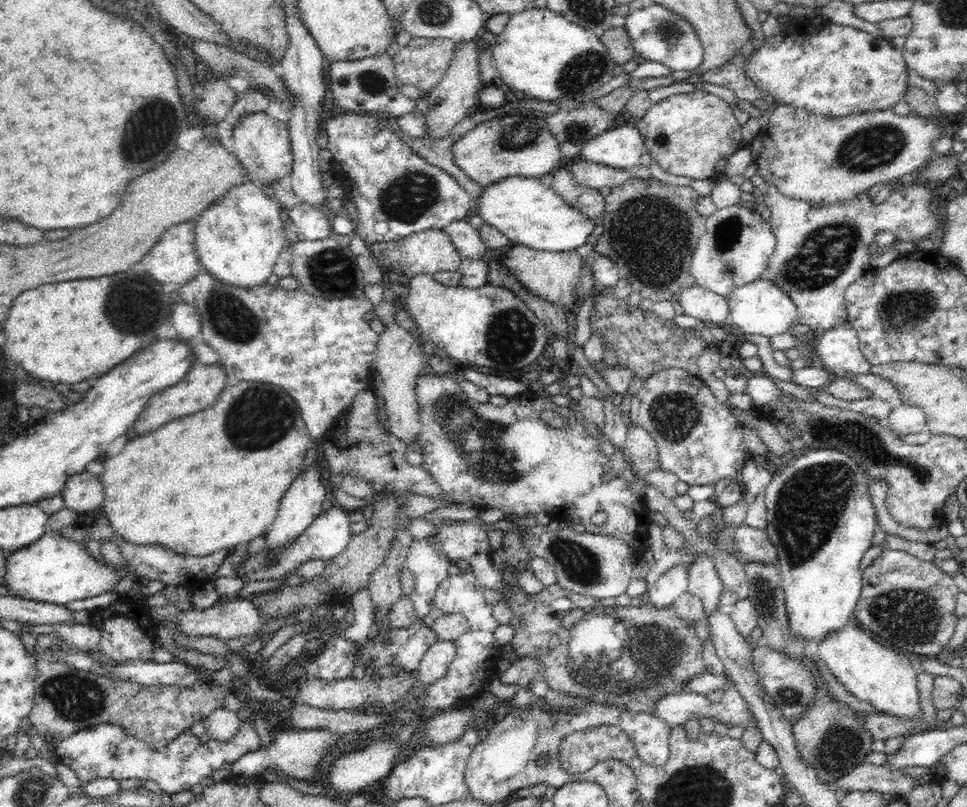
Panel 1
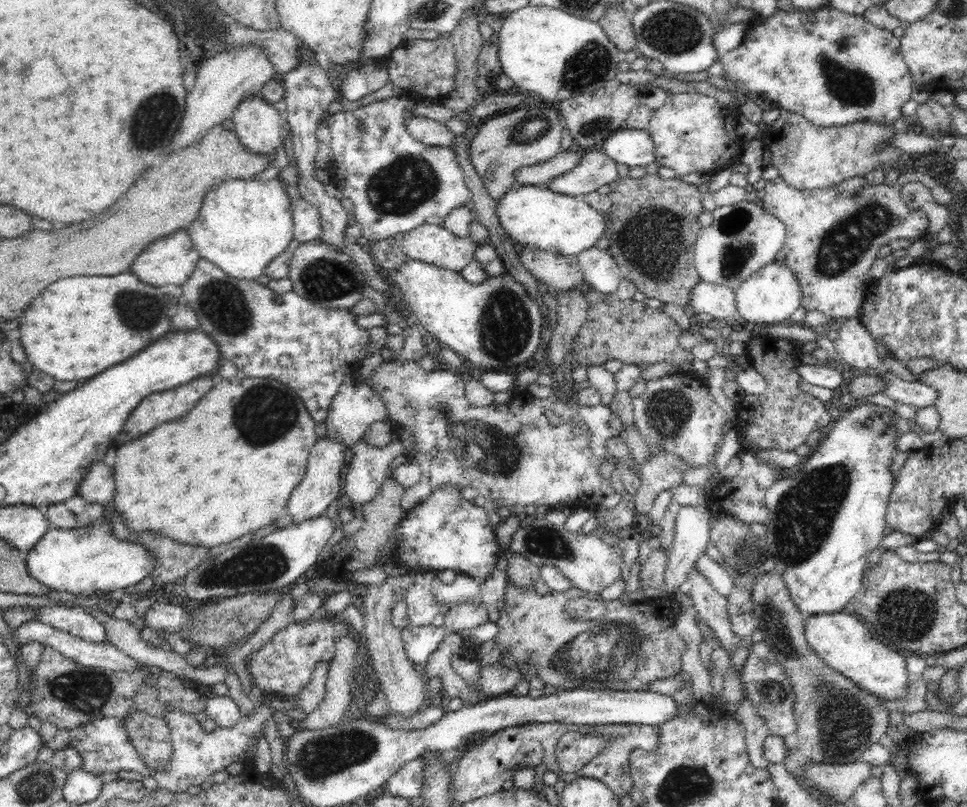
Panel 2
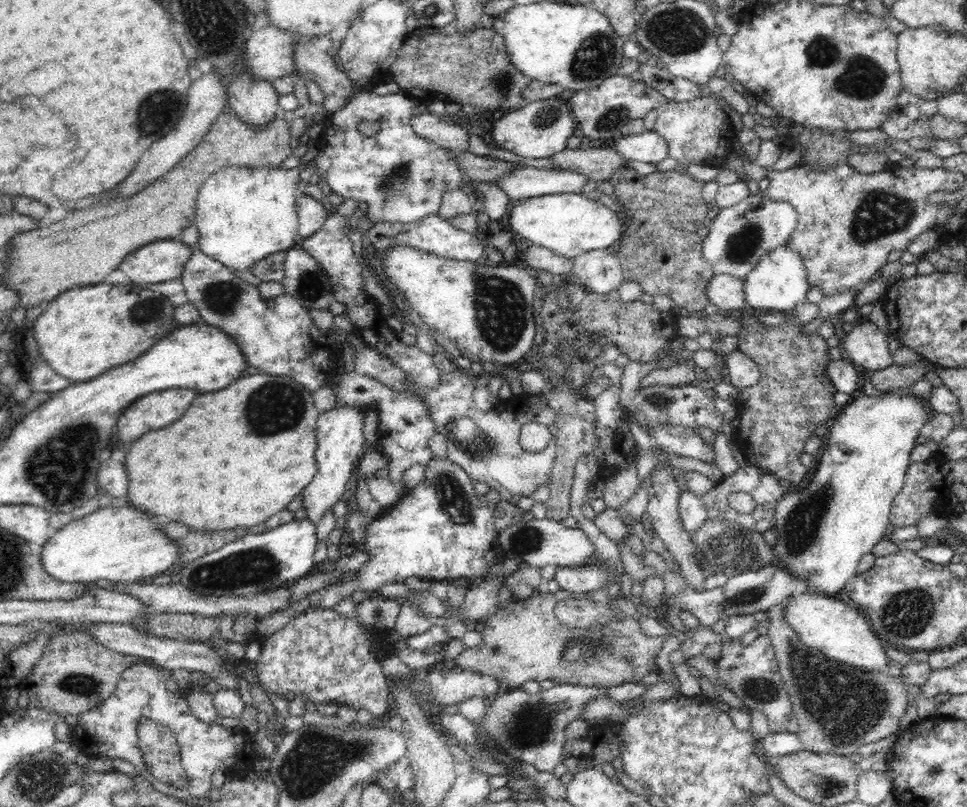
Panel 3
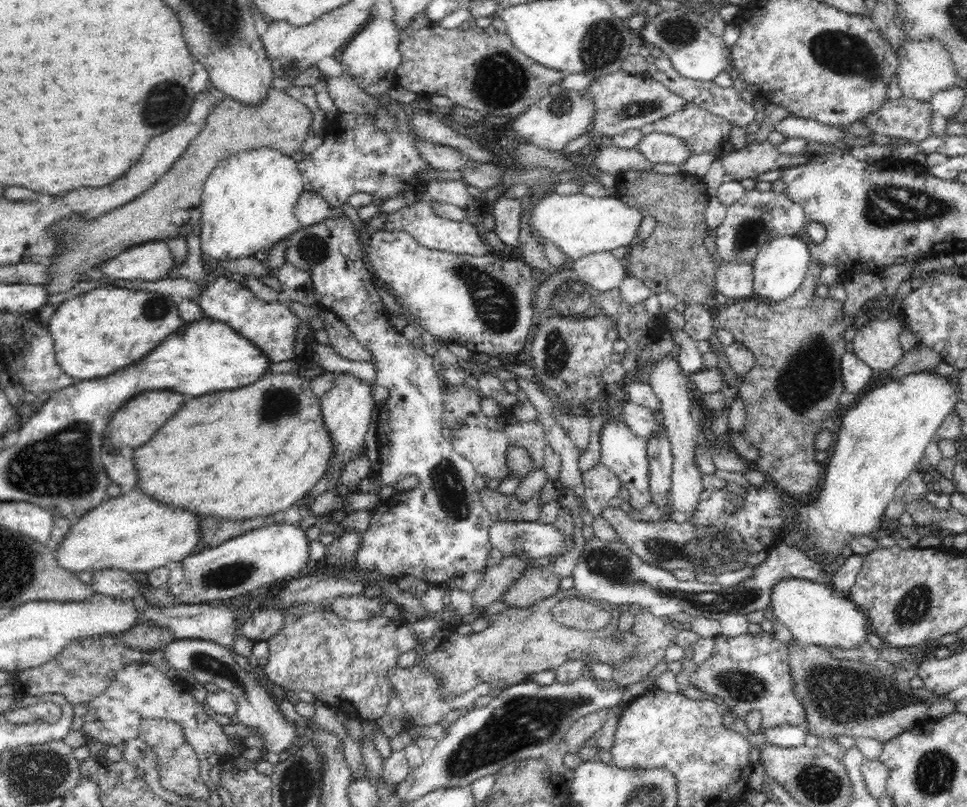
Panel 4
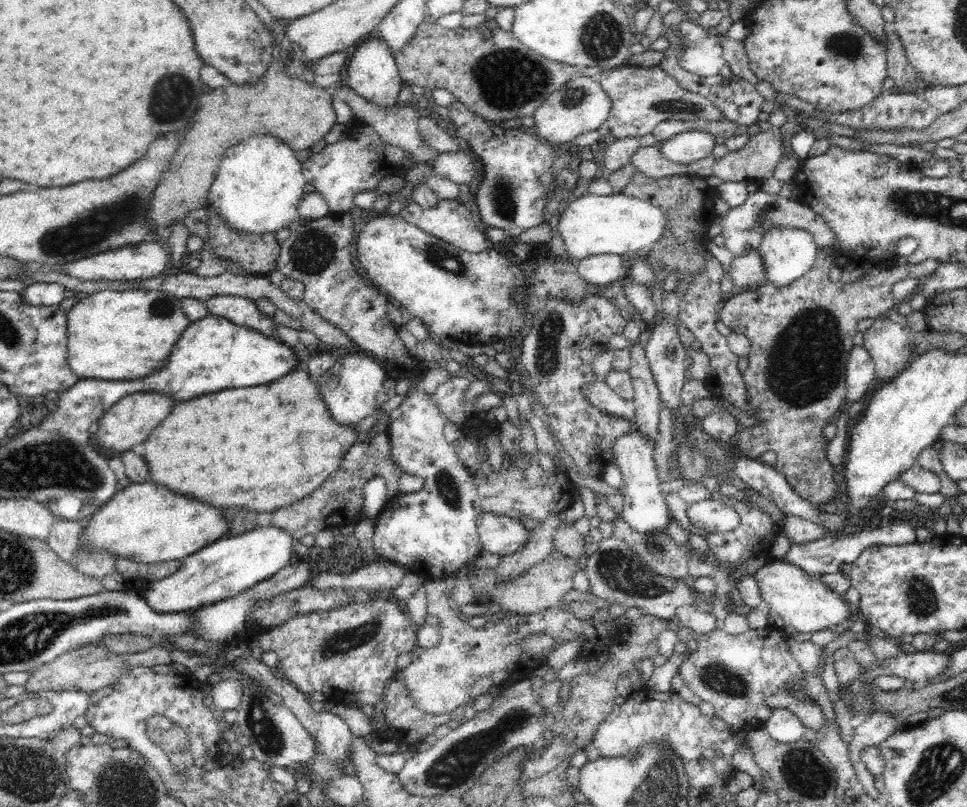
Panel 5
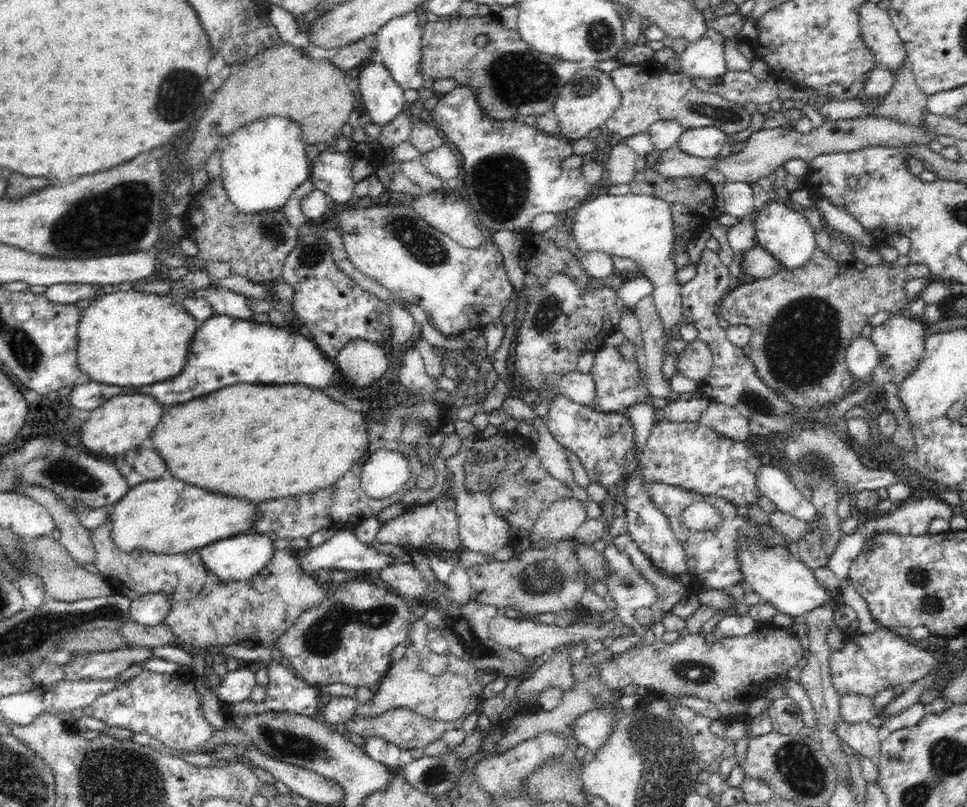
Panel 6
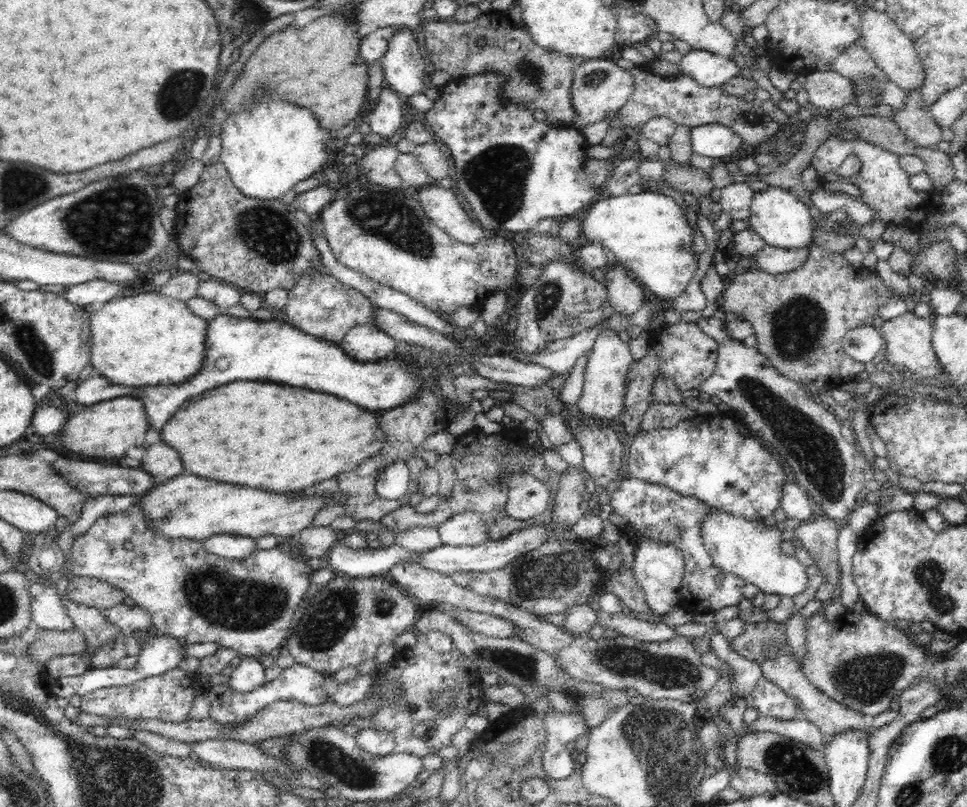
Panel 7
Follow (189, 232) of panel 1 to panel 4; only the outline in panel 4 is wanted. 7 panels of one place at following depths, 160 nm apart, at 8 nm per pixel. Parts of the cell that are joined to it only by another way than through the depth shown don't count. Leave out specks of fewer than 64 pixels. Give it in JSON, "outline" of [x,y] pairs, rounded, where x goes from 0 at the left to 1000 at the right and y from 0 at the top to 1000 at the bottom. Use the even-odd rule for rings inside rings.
{"outline":[[[157,297],[137,305],[110,325],[112,327],[103,327],[100,333],[103,337],[98,338],[110,340],[116,346],[159,349],[176,342],[180,318],[172,297]]]}

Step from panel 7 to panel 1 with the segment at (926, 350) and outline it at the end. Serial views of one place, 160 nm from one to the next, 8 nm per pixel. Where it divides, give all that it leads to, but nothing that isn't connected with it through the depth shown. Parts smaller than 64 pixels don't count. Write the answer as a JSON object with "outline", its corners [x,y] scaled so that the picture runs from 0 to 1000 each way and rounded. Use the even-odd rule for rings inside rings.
{"outline":[[[877,398],[847,414],[840,440],[843,451],[859,461],[900,462],[901,451],[889,434],[886,411]]]}

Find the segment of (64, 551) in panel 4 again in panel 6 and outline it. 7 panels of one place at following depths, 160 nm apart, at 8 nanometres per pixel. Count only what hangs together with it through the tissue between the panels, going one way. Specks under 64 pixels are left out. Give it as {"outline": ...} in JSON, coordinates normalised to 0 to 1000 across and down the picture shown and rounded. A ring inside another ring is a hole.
{"outline":[[[155,595],[139,605],[116,626],[115,662],[120,678],[130,686],[142,680],[161,688],[182,688],[261,658],[265,627],[256,620],[201,605],[186,595]]]}

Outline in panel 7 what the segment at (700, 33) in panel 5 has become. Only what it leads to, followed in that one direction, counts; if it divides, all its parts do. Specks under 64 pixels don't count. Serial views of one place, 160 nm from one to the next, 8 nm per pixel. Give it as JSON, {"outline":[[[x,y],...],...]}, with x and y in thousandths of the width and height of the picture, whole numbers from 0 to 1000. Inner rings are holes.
{"outline":[[[714,62],[706,67],[702,81],[704,90],[730,109],[745,108],[761,92],[766,92],[766,86],[758,74],[730,62]]]}

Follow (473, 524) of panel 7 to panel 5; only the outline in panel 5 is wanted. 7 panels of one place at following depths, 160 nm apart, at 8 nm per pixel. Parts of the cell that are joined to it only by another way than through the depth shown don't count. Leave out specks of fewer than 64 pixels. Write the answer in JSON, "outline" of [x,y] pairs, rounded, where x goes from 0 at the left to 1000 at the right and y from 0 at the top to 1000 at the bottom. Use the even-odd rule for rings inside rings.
{"outline":[[[502,634],[493,646],[498,680],[517,690],[538,683],[547,669],[549,658],[533,643]]]}

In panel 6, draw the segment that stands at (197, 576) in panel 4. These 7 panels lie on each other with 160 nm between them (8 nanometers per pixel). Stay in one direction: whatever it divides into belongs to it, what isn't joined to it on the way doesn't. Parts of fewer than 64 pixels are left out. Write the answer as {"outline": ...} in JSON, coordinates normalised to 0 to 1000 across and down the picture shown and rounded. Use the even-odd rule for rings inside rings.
{"outline":[[[263,659],[225,669],[205,680],[209,699],[226,721],[246,721],[246,719],[261,716],[263,711],[271,709],[277,701],[285,684],[282,668],[279,664]],[[151,735],[140,741],[135,748],[135,768],[146,776],[163,776],[177,758],[176,737],[174,735]]]}

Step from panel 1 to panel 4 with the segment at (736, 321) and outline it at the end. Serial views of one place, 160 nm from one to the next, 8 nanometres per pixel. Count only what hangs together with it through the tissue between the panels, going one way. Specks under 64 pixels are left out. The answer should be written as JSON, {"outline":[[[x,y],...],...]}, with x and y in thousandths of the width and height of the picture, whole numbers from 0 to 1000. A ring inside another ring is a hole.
{"outline":[[[805,292],[789,302],[779,322],[781,369],[809,374],[827,358],[836,341],[839,315],[836,304],[824,292]]]}

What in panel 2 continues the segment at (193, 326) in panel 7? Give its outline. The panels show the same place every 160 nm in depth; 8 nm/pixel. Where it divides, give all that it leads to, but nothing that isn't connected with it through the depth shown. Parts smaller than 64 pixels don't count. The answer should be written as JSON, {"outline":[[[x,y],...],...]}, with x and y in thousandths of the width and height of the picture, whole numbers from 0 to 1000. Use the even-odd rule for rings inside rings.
{"outline":[[[132,336],[121,340],[120,342],[78,342],[65,344],[46,356],[42,362],[43,364],[39,364],[33,372],[33,377],[25,387],[25,392],[21,392],[21,424],[23,424],[25,434],[27,434],[27,441],[33,449],[33,454],[39,456],[39,458],[43,458],[43,461],[48,461],[48,463],[52,463],[52,466],[56,466],[58,471],[68,471],[70,473],[70,471],[95,470],[99,463],[103,463],[110,456],[114,456],[116,451],[124,451],[124,449],[137,444],[141,436],[145,436],[147,431],[151,431],[151,429],[157,426],[161,420],[164,420],[169,414],[177,409],[176,393],[172,387],[179,374],[170,377],[170,374],[174,374],[174,368],[170,363],[165,364],[163,356],[145,348],[139,338]]]}

